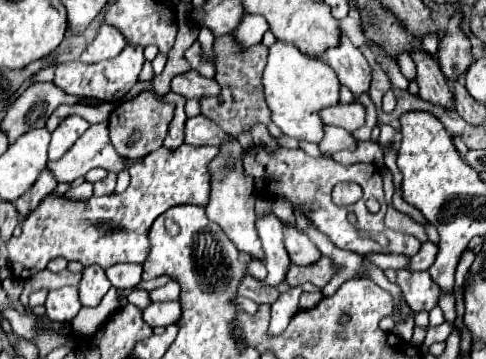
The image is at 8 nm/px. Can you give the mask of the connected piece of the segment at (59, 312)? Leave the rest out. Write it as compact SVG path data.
M61 287L61 289L49 291L45 309L47 309L47 317L51 321L69 323L81 309L77 287Z

